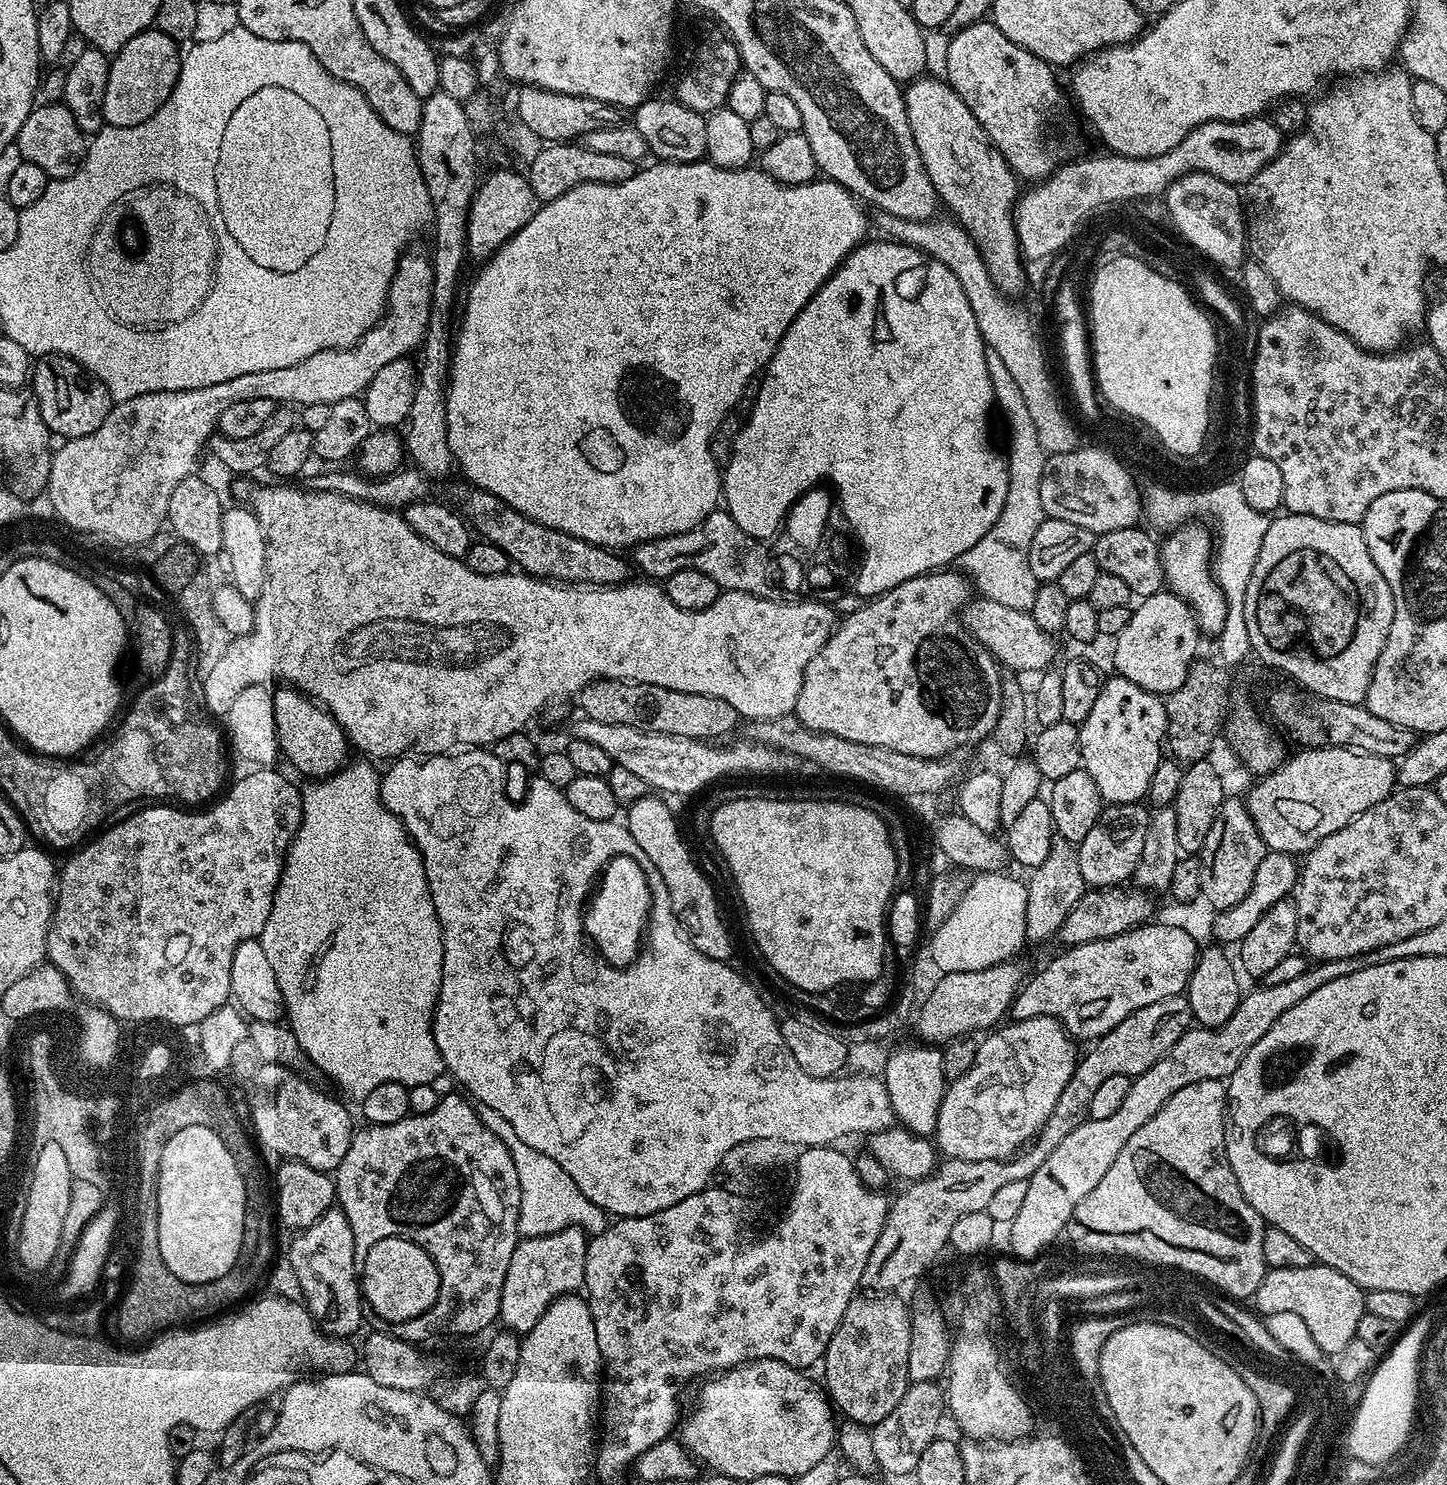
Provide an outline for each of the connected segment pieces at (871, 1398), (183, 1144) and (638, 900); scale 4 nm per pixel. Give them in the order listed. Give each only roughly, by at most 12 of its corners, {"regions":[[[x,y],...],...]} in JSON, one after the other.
{"regions":[[[857,1295],[824,1351],[823,1387],[875,1426],[910,1383],[912,1314]],[[226,1142],[162,1150],[158,1250],[187,1284],[241,1259],[246,1190]],[[636,859],[605,865],[584,930],[608,964],[636,960],[648,876]]]}

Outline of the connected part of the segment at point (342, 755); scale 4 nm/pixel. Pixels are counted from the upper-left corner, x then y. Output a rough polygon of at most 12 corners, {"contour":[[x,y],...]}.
{"contour":[[291,686],[273,691],[281,755],[309,779],[339,772],[347,736]]}

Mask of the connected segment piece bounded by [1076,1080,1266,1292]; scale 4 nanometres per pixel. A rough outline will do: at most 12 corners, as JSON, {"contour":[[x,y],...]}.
{"contour":[[1224,1080],[1182,1086],[1078,1202],[1264,1279]]}

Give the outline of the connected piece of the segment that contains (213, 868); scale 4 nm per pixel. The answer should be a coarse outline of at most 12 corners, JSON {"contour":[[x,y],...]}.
{"contour":[[301,789],[148,806],[62,864],[47,963],[198,1026],[262,934]]}

